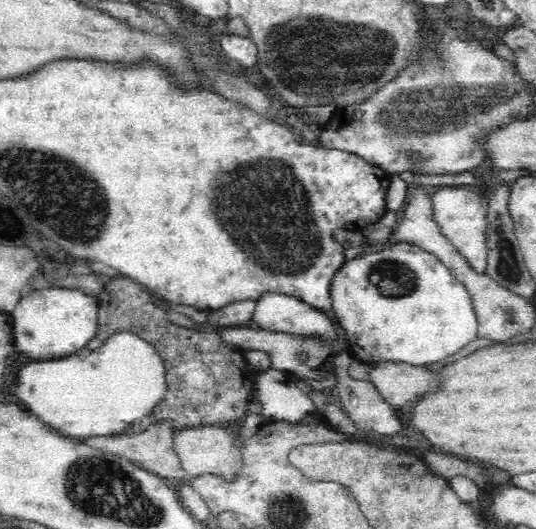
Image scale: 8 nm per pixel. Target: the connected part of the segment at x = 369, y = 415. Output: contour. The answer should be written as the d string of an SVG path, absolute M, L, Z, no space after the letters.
M343 346L333 359L332 365L336 372L337 381L335 390L339 395L342 407L348 412L355 427L361 430L369 430L382 436L391 436L393 433L401 431L403 426L401 419L395 414L392 405L387 403L385 398L379 394L373 383L353 379L347 374L347 368L356 359L354 354L346 346Z

